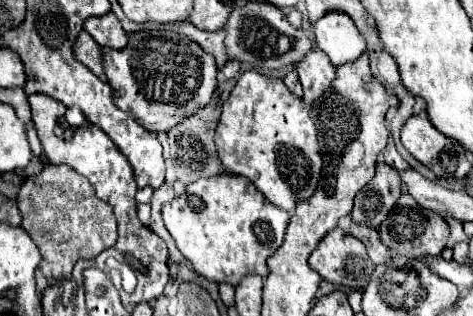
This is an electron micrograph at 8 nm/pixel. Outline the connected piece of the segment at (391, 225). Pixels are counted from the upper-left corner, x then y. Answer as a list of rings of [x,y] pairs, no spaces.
[[[401,195],[401,199],[395,205],[395,211],[387,215],[387,219],[379,225],[379,237],[385,247],[395,249],[403,253],[405,257],[425,257],[425,255],[441,255],[441,251],[447,247],[449,239],[449,225],[445,219],[433,211],[425,211],[417,205],[417,201],[411,195]]]

